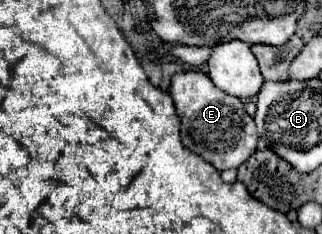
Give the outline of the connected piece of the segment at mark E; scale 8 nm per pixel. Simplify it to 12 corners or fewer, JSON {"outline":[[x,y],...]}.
{"outline":[[202,71],[172,77],[182,143],[218,171],[258,143],[244,103]]}

